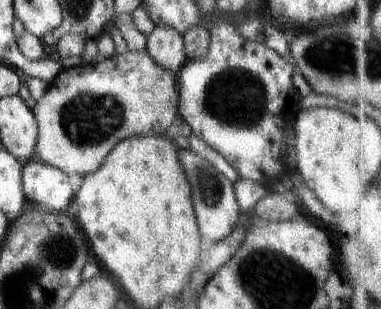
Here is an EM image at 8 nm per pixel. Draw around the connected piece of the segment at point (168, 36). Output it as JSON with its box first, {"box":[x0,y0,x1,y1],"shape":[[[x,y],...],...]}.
{"box":[146,27,187,74],"shape":[[[155,27],[147,35],[146,53],[158,67],[177,74],[187,60],[184,39],[172,27]]]}

